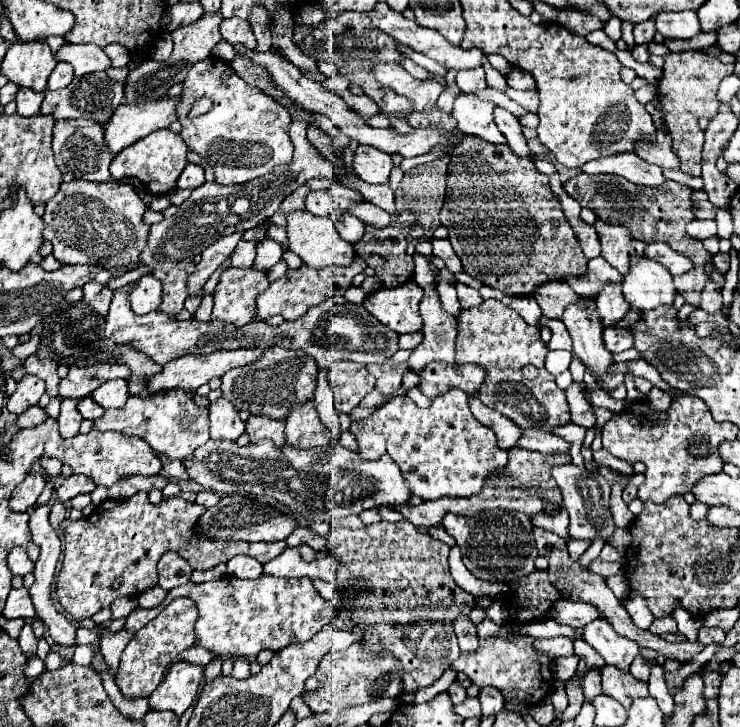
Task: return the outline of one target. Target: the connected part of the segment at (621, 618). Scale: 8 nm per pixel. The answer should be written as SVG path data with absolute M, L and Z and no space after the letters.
M535 530L535 542L537 542L537 550L539 550L539 556L545 556L549 560L549 580L553 586L557 586L559 594L563 598L569 598L569 600L583 600L583 602L589 602L593 606L597 606L601 612L603 612L603 618L613 626L613 630L629 640L635 640L639 642L641 648L649 648L649 650L655 650L657 654L665 656L665 658L673 658L673 660L679 660L679 662L687 662L691 660L695 654L699 654L703 650L703 644L701 642L665 642L661 640L659 636L653 636L651 632L643 632L639 630L633 620L629 618L627 610L623 608L623 602L619 598L615 598L615 594L611 592L611 588L605 584L605 578L599 576L599 574L593 574L589 572L587 568L583 568L577 560L571 560L569 558L569 552L567 552L567 544L561 536L553 534L553 532L547 532L547 530Z

